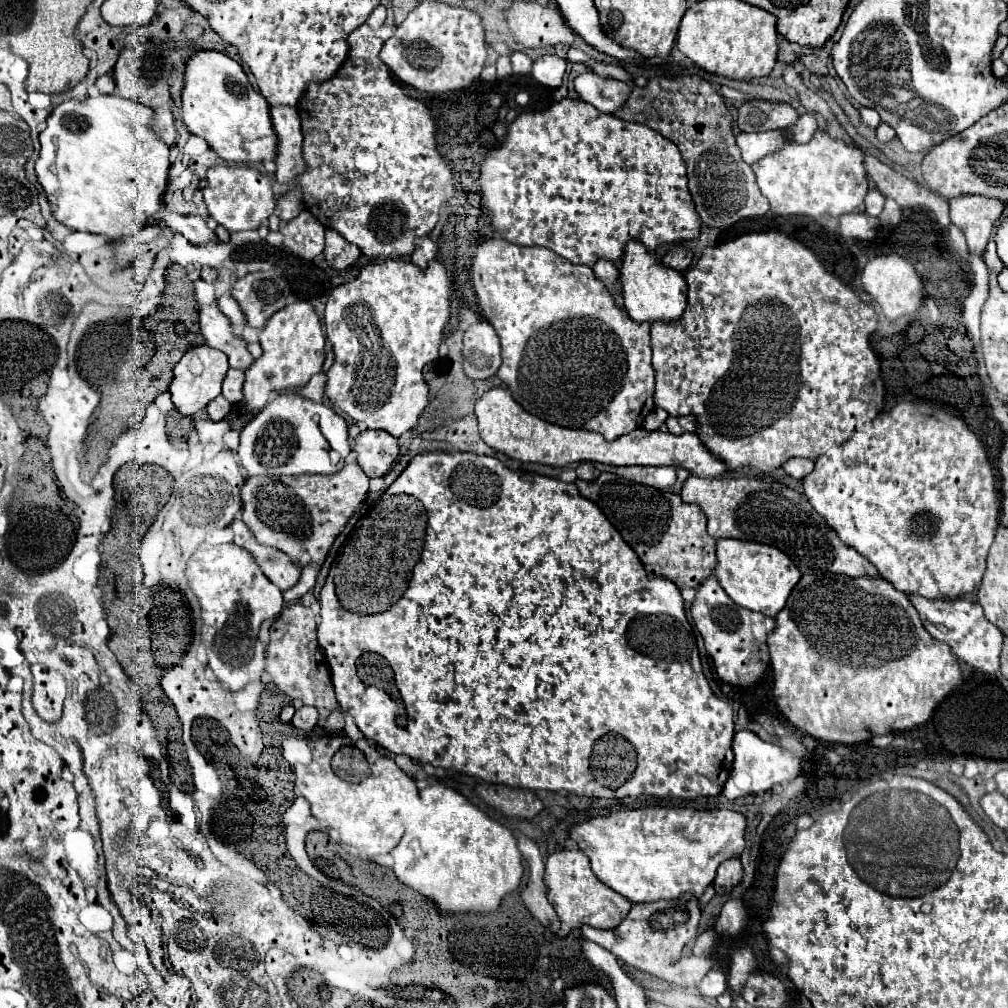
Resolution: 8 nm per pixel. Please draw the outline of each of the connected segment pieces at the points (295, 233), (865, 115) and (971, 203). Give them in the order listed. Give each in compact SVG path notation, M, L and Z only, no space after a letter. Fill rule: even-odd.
M303 210L283 228L285 246L301 260L311 262L323 252L323 232L325 226L317 222L317 218L309 210Z
M859 108L859 114L861 114L861 122L867 128L873 128L875 130L881 124L881 118L879 118L879 114L873 108Z
M961 196L949 200L951 222L965 234L969 252L983 258L993 226L1003 212L1003 204L983 196Z

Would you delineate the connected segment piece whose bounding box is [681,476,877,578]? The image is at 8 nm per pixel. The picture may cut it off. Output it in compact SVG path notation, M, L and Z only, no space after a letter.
M689 476L681 488L683 502L697 504L707 516L707 532L713 538L737 538L771 542L783 550L803 574L845 574L851 578L873 576L875 566L857 550L839 540L833 528L813 510L807 498L775 480L757 478L699 478Z

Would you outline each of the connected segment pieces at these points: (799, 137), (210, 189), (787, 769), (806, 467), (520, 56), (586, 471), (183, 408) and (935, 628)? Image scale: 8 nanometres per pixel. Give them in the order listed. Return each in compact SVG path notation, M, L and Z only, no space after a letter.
M805 113L799 118L799 122L797 122L795 126L789 128L789 136L791 136L795 142L805 144L805 142L811 140L811 136L817 132L817 128L819 128L819 126L817 126L815 116L813 116L813 114Z
M213 166L207 172L207 188L203 188L203 196L209 216L223 224L229 232L255 230L263 226L275 212L275 194L271 190L271 180L253 166Z
M751 730L735 732L733 754L735 754L733 770L731 770L731 774L725 782L725 788L723 788L723 794L729 800L735 800L735 798L741 798L741 796L747 796L747 794L757 794L757 792L771 790L775 784L791 782L799 774L799 758L795 758L791 752L783 750L781 746L777 746L773 742L761 740Z
M789 458L789 462L785 462L783 470L789 476L801 480L803 476L807 476L813 470L813 460L809 460L809 458Z
M515 50L515 52L511 52L509 58L511 58L511 66L513 66L513 72L515 74L529 74L531 72L533 60L529 56L525 56L523 52Z
M581 462L575 468L575 472L577 472L577 478L581 478L581 480L595 480L599 476L599 470L595 468L593 462Z
M195 346L189 348L183 358L179 360L179 364L175 366L175 378L169 386L171 396L173 396L173 404L175 408L183 414L183 416L193 416L197 410L205 408L213 398L217 398L221 394L221 384L225 380L225 374L229 370L227 364L227 354L223 354L221 350L215 350L211 346Z
M917 594L909 596L909 598L915 604L927 632L935 640L949 644L953 654L959 660L965 660L969 666L979 668L987 674L995 674L999 670L1003 634L995 624L991 624L985 618L983 608L977 602L969 602L969 600L963 600L963 598L957 598L957 600L929 600L929 598L923 598L923 596L917 596Z

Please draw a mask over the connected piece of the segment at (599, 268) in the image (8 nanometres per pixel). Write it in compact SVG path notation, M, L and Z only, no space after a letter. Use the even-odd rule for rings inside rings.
M603 258L597 260L593 272L605 286L613 286L613 284L619 282L619 268L609 260L603 260Z

